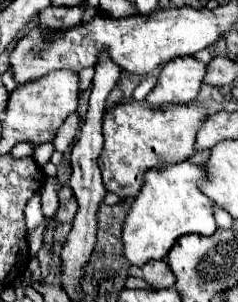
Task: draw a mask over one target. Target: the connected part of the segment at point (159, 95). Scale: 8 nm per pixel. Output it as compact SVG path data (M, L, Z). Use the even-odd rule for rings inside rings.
M193 57L169 61L161 69L157 85L145 97L145 101L153 107L193 103L201 89L203 75L205 75L205 65Z

